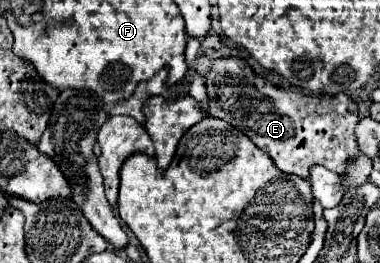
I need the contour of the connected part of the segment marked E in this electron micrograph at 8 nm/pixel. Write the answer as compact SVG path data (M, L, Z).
M213 59L209 65L209 73L205 77L205 87L207 87L207 115L211 117L219 117L223 121L227 121L229 125L237 127L241 133L245 133L259 149L263 149L273 163L283 171L283 173L293 173L299 175L303 179L309 177L309 167L319 163L325 165L327 169L335 171L335 173L345 173L345 163L347 159L353 159L357 155L357 141L353 135L353 129L359 121L357 115L357 103L345 95L345 93L337 93L333 97L323 97L323 95L303 95L303 93L295 93L295 91L287 91L287 89L279 89L273 85L263 85L257 87L253 83L249 83L249 79L241 79L231 75L231 69L225 69L225 59Z

